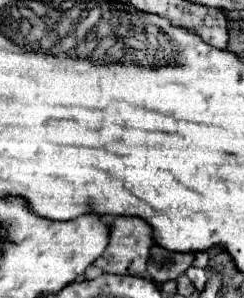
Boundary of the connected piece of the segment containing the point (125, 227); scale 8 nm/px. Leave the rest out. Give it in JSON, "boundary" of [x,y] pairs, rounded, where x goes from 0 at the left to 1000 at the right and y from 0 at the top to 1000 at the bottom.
{"boundary":[[[434,721],[418,735],[443,755],[451,809],[385,889],[434,916],[590,923],[607,849],[631,822],[615,755],[557,728]]]}

